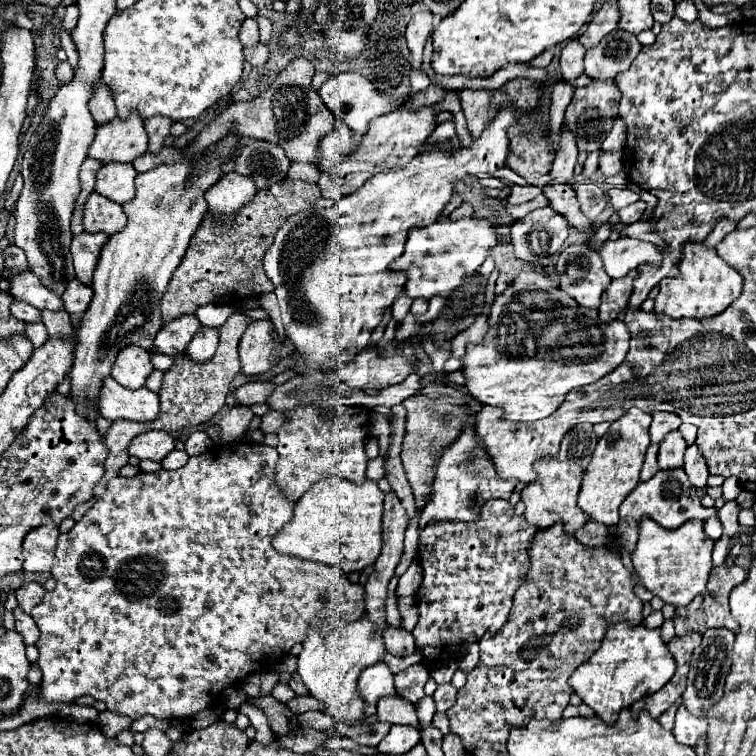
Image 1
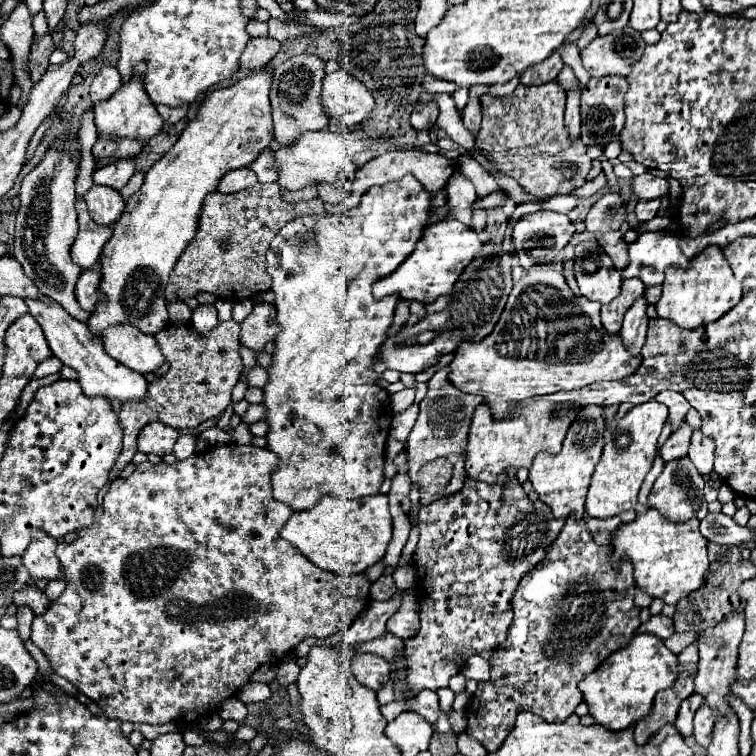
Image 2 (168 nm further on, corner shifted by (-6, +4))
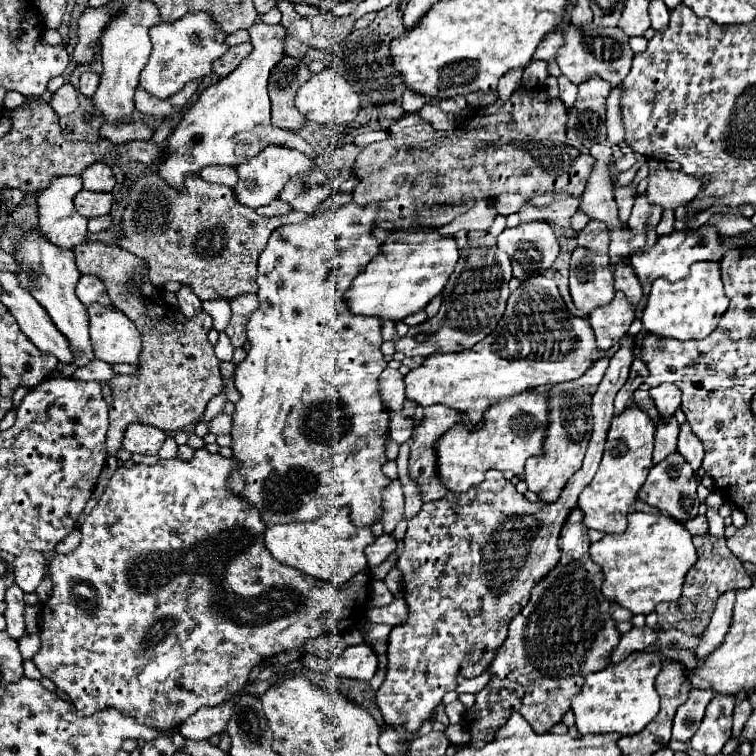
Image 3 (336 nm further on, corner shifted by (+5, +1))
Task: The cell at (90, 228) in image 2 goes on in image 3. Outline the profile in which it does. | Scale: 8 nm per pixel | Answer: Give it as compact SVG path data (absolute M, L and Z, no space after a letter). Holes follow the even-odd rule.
M67 175L67 177L55 177L51 183L37 193L37 213L39 213L39 231L57 247L61 249L73 249L79 243L87 241L87 219L81 217L73 207L73 197L81 191L81 177L79 175Z

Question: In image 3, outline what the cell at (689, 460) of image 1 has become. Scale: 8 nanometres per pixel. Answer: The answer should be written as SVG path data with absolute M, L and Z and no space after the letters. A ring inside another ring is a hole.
M687 421L681 425L681 431L679 431L679 453L691 463L693 469L699 469L703 461L703 443L693 435Z

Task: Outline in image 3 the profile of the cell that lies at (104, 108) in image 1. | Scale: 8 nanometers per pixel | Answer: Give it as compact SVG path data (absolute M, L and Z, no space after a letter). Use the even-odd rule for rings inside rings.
M85 71L79 79L79 91L85 97L93 97L93 93L97 91L97 85L99 85L99 75L93 71Z

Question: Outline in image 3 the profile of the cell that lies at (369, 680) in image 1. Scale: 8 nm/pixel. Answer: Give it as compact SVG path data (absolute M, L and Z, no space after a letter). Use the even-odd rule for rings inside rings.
M363 641L359 645L347 647L341 655L333 657L331 669L335 675L359 681L371 681L377 671L377 655L375 651Z

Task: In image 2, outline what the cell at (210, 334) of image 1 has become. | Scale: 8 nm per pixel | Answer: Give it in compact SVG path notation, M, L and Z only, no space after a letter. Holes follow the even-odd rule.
M200 306L194 310L192 328L196 328L200 336L208 336L216 326L218 326L218 312L214 306Z

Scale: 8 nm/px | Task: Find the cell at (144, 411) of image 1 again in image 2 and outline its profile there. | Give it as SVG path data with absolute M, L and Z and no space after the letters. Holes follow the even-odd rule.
M40 296L36 300L26 300L26 304L28 304L34 320L42 326L52 354L64 366L70 366L78 372L78 382L86 396L100 396L106 400L120 400L120 402L140 402L146 398L146 394L148 394L146 378L136 372L128 372L128 368L124 368L120 362L112 360L104 352L102 340L92 340L92 336L88 336L88 328L84 328L84 322L70 316L58 302L50 300L46 296Z

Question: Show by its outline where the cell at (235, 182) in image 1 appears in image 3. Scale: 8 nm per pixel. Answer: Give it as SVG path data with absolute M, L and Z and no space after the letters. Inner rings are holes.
M221 165L221 167L203 167L199 177L203 177L209 183L219 183L219 185L227 185L227 187L233 187L237 183L235 169L225 167L225 165Z

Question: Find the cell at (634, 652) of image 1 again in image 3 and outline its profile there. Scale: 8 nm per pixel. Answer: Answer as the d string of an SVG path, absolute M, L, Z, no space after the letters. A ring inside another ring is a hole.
M637 651L617 665L607 665L603 671L585 677L585 685L579 695L573 697L571 711L575 713L575 727L581 735L589 733L619 733L635 735L659 711L659 695L655 691L655 677L661 671L661 659L657 653Z

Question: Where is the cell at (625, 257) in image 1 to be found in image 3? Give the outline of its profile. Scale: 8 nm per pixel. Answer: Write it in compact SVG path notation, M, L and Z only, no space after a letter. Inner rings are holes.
M705 225L697 231L673 231L671 235L659 237L655 247L645 247L641 253L633 255L633 271L639 281L655 281L657 277L665 277L669 281L679 281L689 275L689 267L697 261L721 261L725 249L719 245L719 231L713 225Z

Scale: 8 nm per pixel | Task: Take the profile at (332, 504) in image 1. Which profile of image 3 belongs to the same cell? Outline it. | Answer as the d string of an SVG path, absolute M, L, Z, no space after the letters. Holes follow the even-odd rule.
M349 509L325 513L323 517L307 523L269 525L263 533L265 547L271 555L287 567L299 569L309 577L329 581L333 585L347 583L355 573L367 569L367 557L363 549L375 541L369 527L355 527L349 521Z

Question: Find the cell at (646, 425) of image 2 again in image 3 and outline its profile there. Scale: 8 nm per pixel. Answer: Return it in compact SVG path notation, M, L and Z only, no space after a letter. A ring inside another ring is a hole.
M637 405L613 417L599 471L591 485L579 495L579 507L585 513L585 527L601 533L623 533L627 529L629 505L637 499L637 491L645 483L653 465L653 433L655 423L647 411L639 409Z

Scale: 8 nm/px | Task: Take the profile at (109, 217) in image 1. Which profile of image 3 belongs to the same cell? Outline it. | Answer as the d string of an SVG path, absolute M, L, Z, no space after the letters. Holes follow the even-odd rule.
M81 189L75 195L75 209L79 215L87 219L107 215L111 209L111 193L93 193L93 191Z

